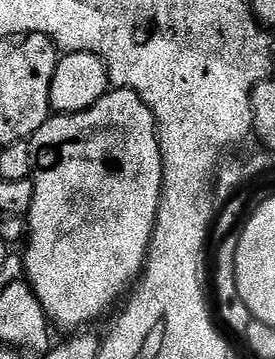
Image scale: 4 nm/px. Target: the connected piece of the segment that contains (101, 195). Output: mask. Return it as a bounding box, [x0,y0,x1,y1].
[23,89,161,329]

